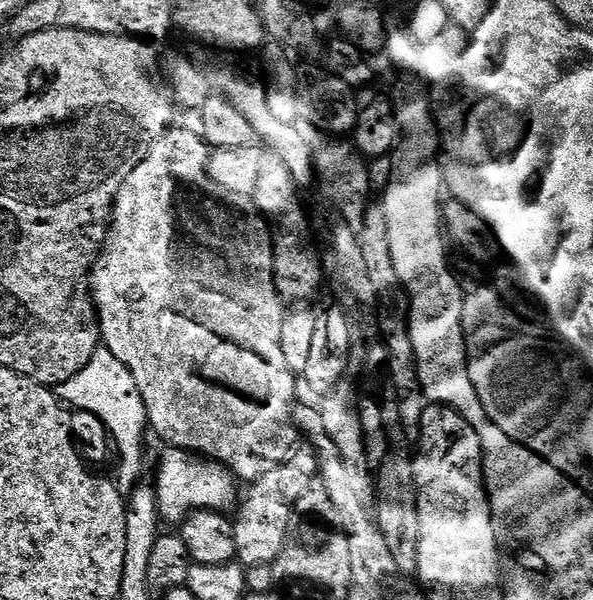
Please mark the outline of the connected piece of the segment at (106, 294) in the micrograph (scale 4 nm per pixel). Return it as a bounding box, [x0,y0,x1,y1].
[89,126,297,482]

